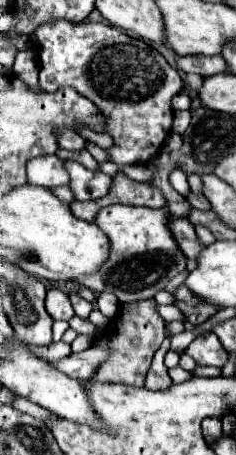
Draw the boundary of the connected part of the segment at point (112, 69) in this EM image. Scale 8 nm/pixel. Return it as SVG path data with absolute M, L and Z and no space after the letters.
M55 21L49 25L39 25L35 31L39 41L39 85L43 91L53 93L63 85L71 85L83 97L91 99L99 111L107 117L107 129L115 139L115 147L109 149L111 161L117 165L133 165L151 161L173 125L173 109L171 99L183 89L183 79L177 69L173 69L165 57L153 49L149 43L141 39L133 39L117 27L105 23L71 23L71 21Z

